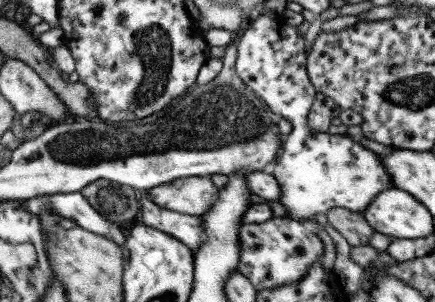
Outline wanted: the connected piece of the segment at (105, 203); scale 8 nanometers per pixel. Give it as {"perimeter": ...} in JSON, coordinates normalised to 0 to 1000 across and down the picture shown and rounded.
{"perimeter":[[[232,589],[184,636],[223,705],[262,738],[306,728],[320,705],[322,666],[315,662],[308,619]]]}

